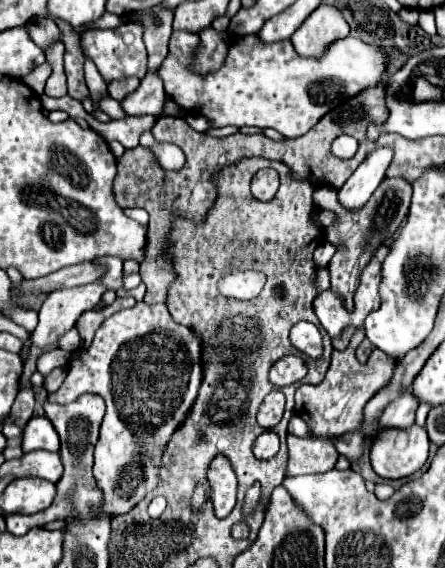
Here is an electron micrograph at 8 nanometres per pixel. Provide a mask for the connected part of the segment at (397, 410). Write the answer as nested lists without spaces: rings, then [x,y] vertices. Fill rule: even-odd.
[[[408,388],[400,398],[396,398],[396,402],[386,406],[386,410],[380,416],[380,428],[386,428],[386,426],[408,428],[408,426],[412,426],[418,404],[420,404],[420,400]]]

